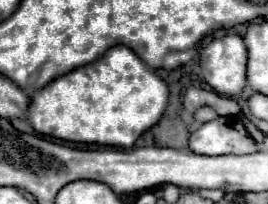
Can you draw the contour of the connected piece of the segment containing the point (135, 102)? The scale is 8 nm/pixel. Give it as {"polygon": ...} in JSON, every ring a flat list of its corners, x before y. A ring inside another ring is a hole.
{"polygon":[[116,45,116,47,108,49,98,61,84,65,80,69,74,69,74,71,54,79,44,89,36,91,32,95,28,119,38,133,50,135,50,137,56,137,62,141,98,143,98,145,130,149,144,131,148,131,162,119,166,105,168,105,166,81,160,79,152,69,148,69,146,63,130,47]]}

